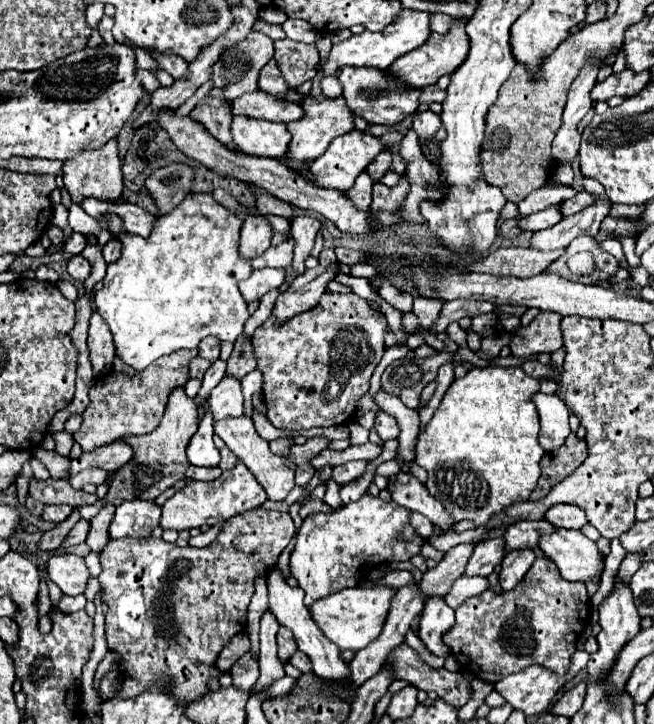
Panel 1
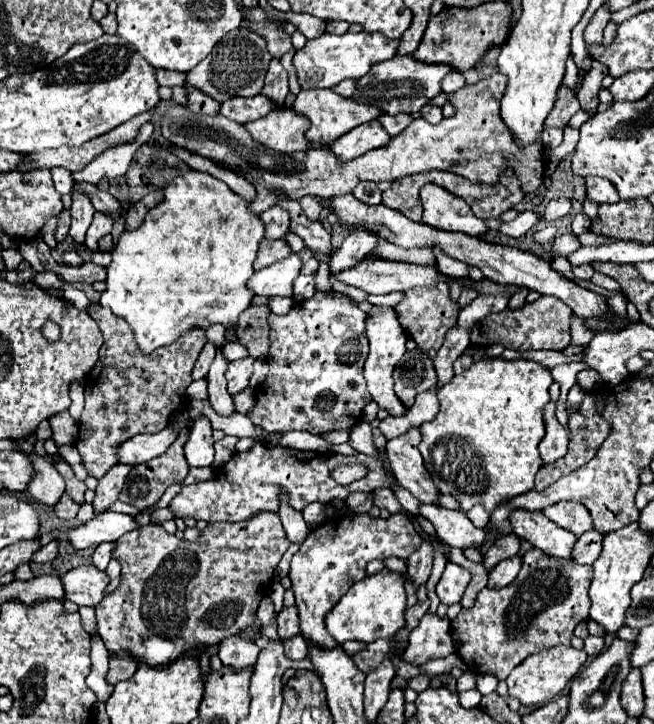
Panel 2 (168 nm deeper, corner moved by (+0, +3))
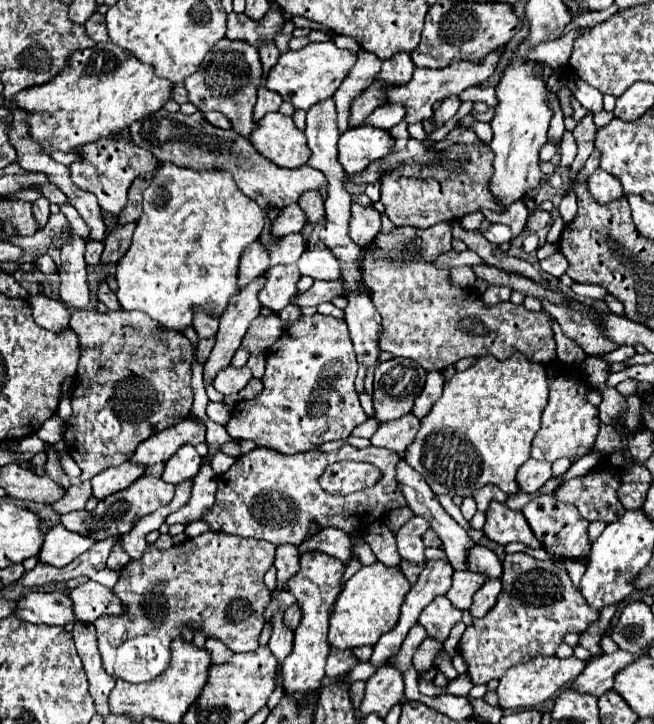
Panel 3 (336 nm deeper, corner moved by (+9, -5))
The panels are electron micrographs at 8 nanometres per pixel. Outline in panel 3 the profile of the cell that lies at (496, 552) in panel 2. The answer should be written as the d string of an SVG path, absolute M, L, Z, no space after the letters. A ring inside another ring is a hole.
M457 570L453 574L453 586L447 592L449 600L453 600L453 604L459 610L469 610L469 602L471 596L481 588L481 584L487 580L485 574L481 572L469 572L469 570Z

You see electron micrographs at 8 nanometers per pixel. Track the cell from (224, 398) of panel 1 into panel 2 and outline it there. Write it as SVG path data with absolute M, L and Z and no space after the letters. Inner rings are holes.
M250 356L236 360L236 362L230 362L228 372L226 372L230 394L236 394L248 386L250 376L252 376L252 364L254 364L254 358L250 358Z

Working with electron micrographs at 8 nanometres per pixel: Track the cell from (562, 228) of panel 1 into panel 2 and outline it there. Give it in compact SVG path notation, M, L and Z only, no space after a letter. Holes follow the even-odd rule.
M598 176L586 178L586 194L594 202L598 202L598 204L604 204L604 202L620 202L616 186L612 182L608 182L606 178L598 178Z

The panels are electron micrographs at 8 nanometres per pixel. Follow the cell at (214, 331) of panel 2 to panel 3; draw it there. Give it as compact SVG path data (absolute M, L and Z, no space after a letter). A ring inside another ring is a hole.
M197 314L197 322L193 322L193 328L199 336L199 340L213 338L217 334L219 322L213 322L213 318L205 318L205 314Z

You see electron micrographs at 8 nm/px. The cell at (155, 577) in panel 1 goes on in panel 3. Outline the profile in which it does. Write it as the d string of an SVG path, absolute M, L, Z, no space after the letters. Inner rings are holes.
M205 532L195 538L187 538L179 546L159 550L155 544L147 544L139 560L129 560L121 568L121 576L113 588L113 594L123 604L121 616L101 616L93 622L97 630L97 644L103 658L103 668L113 676L127 682L147 682L159 676L169 666L171 642L181 636L183 628L203 632L205 638L221 640L233 652L249 652L259 648L259 634L263 630L263 610L271 596L263 584L265 572L273 566L275 546L257 538L241 538L231 534Z

